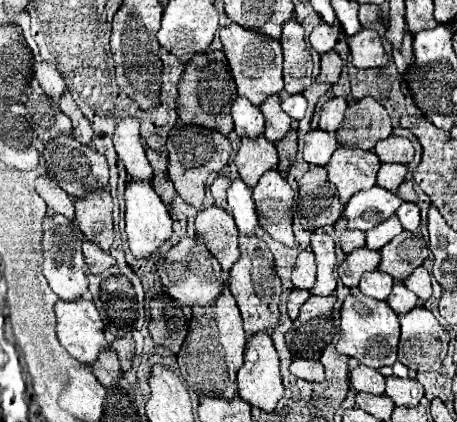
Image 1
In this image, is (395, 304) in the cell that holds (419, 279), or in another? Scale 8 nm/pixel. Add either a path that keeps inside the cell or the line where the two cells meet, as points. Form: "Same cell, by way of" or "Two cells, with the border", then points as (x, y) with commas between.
Two cells, with the border (403, 281), (403, 283), (406, 285), (406, 288), (414, 292), (414, 294), (418, 296), (419, 301), (421, 303)

